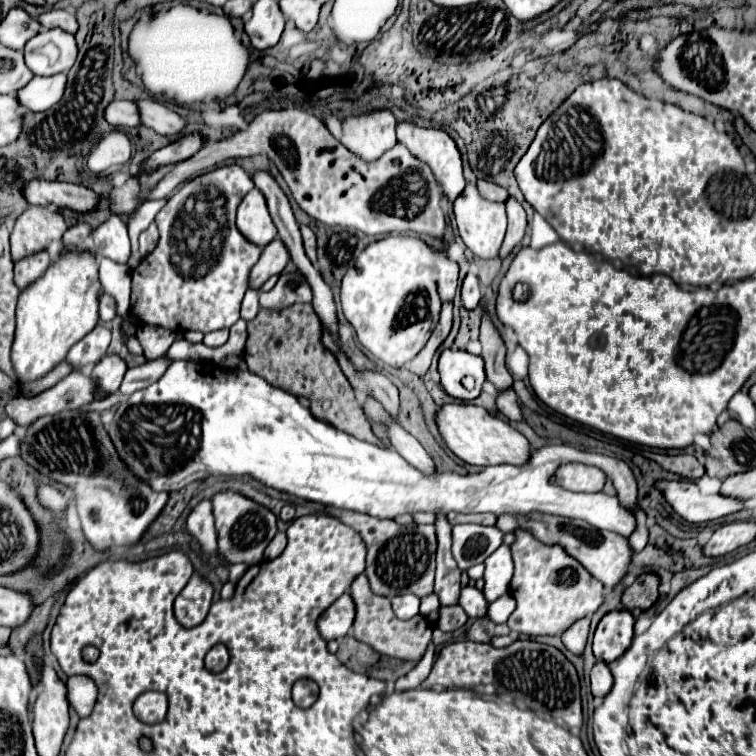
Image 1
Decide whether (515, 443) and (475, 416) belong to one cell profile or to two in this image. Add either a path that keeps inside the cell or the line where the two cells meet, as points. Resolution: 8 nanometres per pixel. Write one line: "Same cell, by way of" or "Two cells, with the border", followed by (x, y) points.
Same cell, by way of (489, 424)

